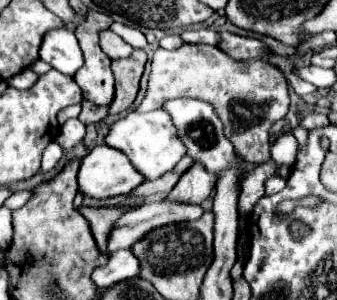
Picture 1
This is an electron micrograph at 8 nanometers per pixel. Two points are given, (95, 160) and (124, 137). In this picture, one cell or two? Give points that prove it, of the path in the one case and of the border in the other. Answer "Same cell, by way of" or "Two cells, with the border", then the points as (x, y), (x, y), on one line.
Two cells, with the border (105, 142), (111, 148), (124, 152), (125, 156), (128, 156), (128, 159), (131, 161), (131, 164), (145, 177), (145, 180)

